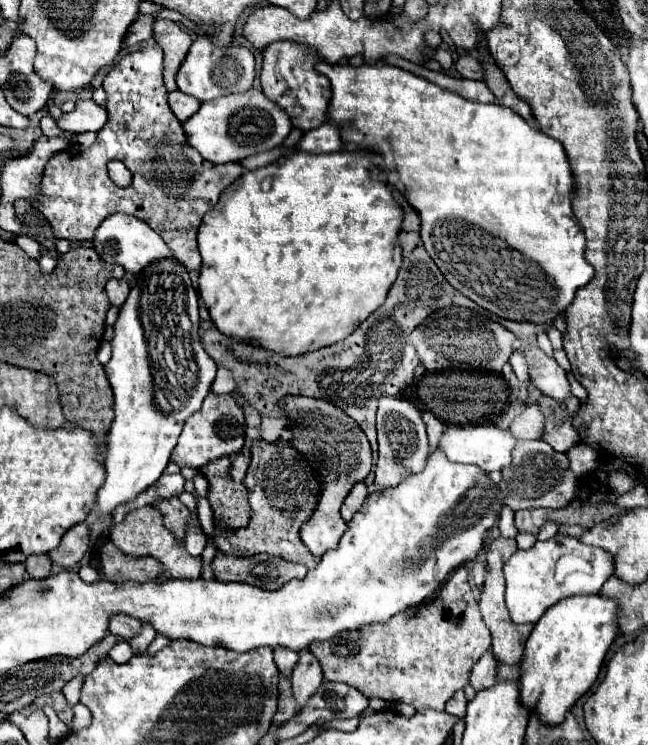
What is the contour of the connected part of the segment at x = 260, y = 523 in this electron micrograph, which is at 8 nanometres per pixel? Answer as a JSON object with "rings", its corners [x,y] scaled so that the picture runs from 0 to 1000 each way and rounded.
{"rings":[[[397,592],[387,600],[387,624],[375,643],[384,659],[384,675],[390,683],[387,699],[375,710],[353,710],[332,699],[329,732],[347,745],[397,745],[415,742],[440,753],[465,756],[474,764],[486,764],[489,753],[461,721],[461,707],[480,694],[492,670],[492,646],[486,630],[446,597]]]}

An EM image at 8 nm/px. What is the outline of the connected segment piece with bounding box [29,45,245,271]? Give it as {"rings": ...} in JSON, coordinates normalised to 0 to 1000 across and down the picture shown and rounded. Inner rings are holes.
{"rings":[[[245,60],[218,63],[199,74],[193,74],[162,103],[159,119],[165,125],[165,152],[168,165],[150,179],[150,187],[140,197],[110,195],[91,205],[85,205],[66,230],[63,240],[63,264],[45,267],[45,272],[73,294],[82,305],[82,315],[88,321],[103,321],[110,326],[131,326],[144,321],[153,299],[174,286],[208,289],[218,297],[230,299],[230,305],[248,315],[248,321],[267,334],[267,342],[292,361],[310,358],[310,342],[304,334],[304,310],[313,289],[338,270],[338,262],[347,251],[353,251],[369,235],[375,235],[375,224],[366,219],[332,221],[316,216],[301,200],[292,197],[282,170],[261,146],[258,119],[252,114],[252,68]],[[171,213],[184,213],[202,230],[205,243],[199,251],[181,251],[165,235],[165,219]]]}

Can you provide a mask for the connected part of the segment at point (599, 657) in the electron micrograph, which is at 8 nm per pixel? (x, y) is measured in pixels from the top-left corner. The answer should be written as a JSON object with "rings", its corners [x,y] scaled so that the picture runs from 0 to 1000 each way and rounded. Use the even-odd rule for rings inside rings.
{"rings":[[[887,799],[847,815],[841,826],[826,836],[810,866],[810,882],[804,885],[801,941],[807,949],[813,949],[816,957],[826,957],[829,962],[835,962],[838,973],[860,973],[872,968],[875,957],[884,952],[894,936],[912,925],[912,919],[924,906],[937,871],[943,868],[946,858],[955,850],[952,828],[955,828],[955,817],[946,804],[931,799]]]}

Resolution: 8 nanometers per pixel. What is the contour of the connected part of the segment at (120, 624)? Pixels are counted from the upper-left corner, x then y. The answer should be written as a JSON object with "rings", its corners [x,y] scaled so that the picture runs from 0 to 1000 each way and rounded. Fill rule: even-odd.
{"rings":[[[177,826],[171,828],[171,839],[168,847],[193,860],[202,860],[208,852],[215,852],[218,847],[218,834],[205,831],[205,828],[193,828],[193,826]]]}

